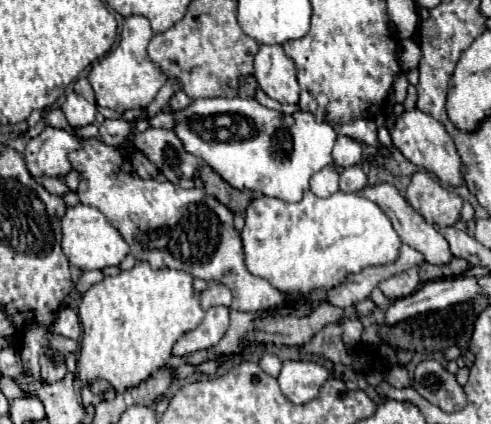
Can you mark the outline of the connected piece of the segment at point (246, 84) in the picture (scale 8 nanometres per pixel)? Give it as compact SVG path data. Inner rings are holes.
M253 76L243 78L239 86L239 96L254 98L256 92L256 80Z

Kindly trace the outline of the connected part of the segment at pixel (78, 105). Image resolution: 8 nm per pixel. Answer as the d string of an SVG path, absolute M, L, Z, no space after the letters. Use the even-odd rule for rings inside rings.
M70 92L66 96L66 102L62 104L62 112L64 112L66 120L70 122L70 126L88 126L94 122L96 108L86 98L82 98L80 94Z

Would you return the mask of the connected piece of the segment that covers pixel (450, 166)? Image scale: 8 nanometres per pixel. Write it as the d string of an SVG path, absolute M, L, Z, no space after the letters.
M418 108L412 112L404 112L394 124L392 142L412 164L424 166L428 172L434 172L444 184L448 184L448 186L462 186L464 184L462 160L460 160L460 154L454 146L454 140L444 130L444 126L440 122L436 122L432 116L420 112Z

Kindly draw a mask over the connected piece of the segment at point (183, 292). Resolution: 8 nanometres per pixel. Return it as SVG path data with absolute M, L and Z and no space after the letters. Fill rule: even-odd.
M136 262L132 270L120 272L118 276L106 276L102 282L90 286L82 296L78 316L82 324L78 356L80 382L90 386L92 382L106 380L116 392L124 392L148 380L156 370L166 366L166 362L172 358L172 346L176 340L182 334L198 328L204 318L204 310L200 308L198 292L192 286L192 276L180 270L152 270L148 262Z

